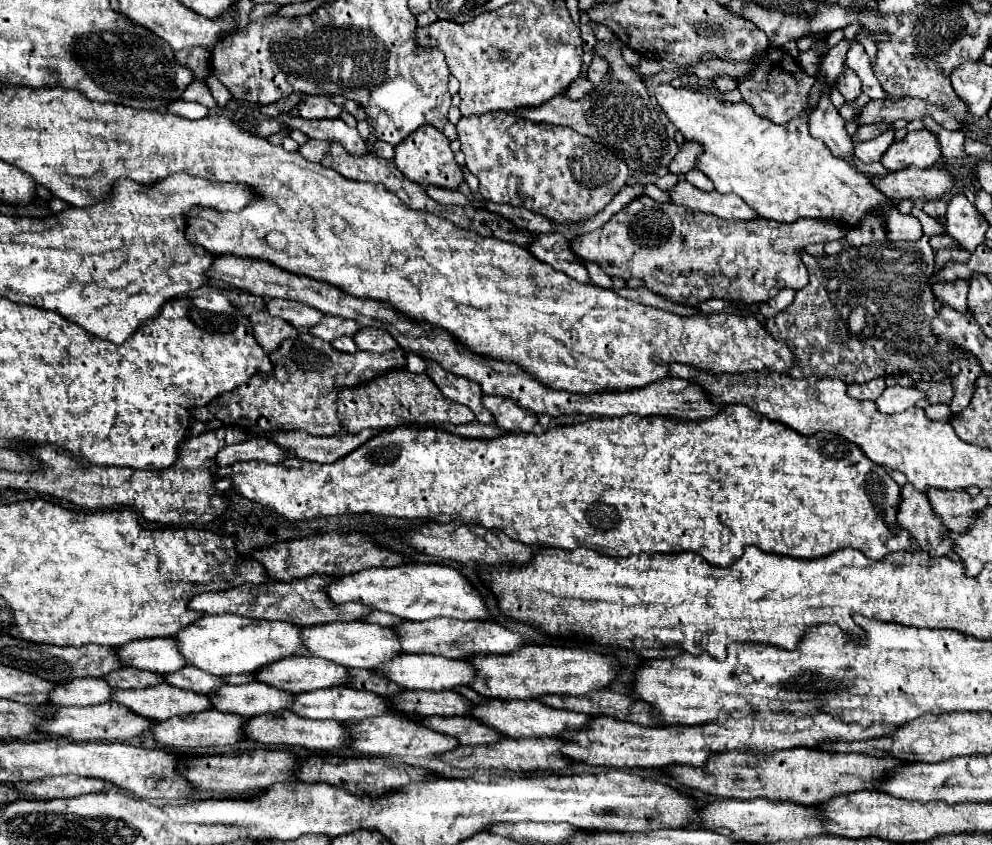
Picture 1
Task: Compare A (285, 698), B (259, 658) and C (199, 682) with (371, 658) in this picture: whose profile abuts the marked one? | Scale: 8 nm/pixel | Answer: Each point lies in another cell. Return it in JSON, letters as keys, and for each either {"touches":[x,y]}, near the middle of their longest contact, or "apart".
{"A":"apart","B":{"touches":[300,640]},"C":"apart"}

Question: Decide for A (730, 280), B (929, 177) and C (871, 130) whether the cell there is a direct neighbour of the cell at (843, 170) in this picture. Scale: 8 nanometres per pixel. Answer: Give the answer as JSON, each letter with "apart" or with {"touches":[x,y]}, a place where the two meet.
{"A":{"touches":[805,218]},"B":{"touches":[881,192]},"C":"apart"}

